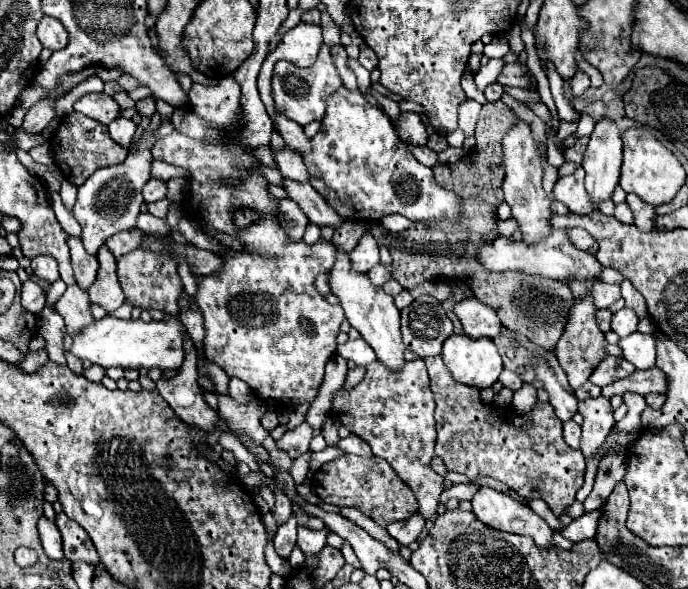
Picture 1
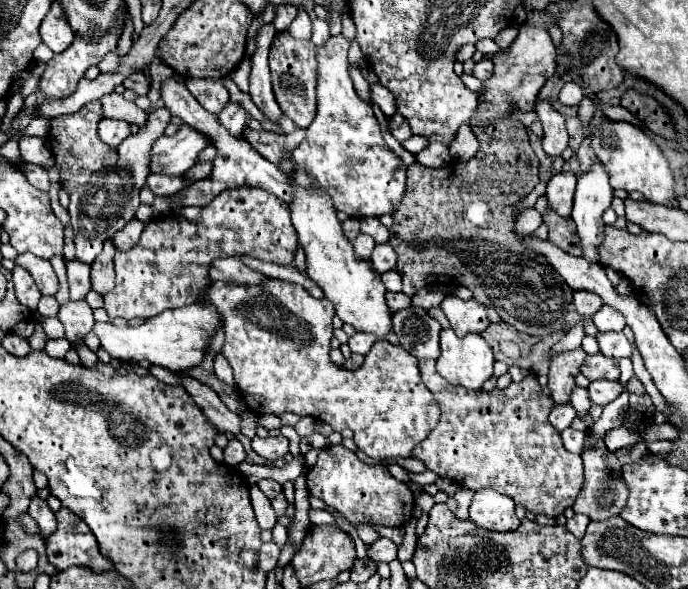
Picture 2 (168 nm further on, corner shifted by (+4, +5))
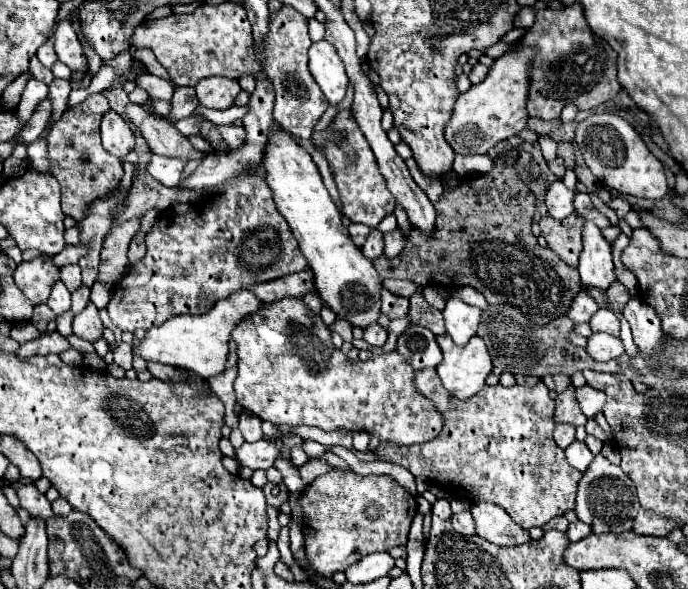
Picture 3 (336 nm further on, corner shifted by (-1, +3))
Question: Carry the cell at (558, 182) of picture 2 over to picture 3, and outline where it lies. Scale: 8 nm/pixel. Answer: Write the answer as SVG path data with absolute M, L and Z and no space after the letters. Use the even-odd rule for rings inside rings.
M554 181L544 197L546 207L548 207L548 215L554 219L564 219L568 215L574 213L572 207L572 199L574 199L574 191L566 189L566 185L562 181Z

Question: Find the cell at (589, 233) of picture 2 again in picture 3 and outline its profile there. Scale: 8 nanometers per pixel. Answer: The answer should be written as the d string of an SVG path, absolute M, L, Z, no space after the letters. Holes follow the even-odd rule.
M590 221L584 225L584 249L580 255L578 271L580 283L584 287L606 291L616 281L610 243L606 243L600 229Z

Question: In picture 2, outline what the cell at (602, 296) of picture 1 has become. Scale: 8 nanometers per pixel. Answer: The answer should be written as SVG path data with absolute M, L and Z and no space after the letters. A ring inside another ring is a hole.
M577 291L573 295L573 303L577 307L577 311L585 317L593 317L599 309L601 309L601 297L599 295L593 295L591 291Z

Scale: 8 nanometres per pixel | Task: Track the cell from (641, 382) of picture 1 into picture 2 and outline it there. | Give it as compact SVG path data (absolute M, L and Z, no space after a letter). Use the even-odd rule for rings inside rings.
M603 379L601 381L593 381L589 385L591 403L595 403L595 405L607 405L613 399L617 399L625 389L627 389L627 383L621 383L619 379L613 381L613 383L609 383L607 379L605 381Z

